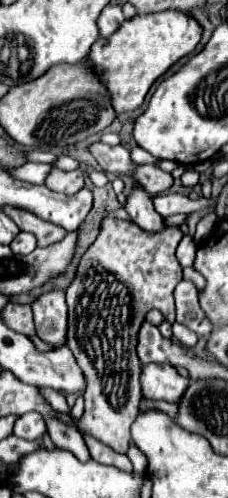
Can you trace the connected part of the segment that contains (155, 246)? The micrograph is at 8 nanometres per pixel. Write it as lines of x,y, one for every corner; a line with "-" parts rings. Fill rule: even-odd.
107,217
97,241
83,255
75,281
69,287
69,329
67,345
77,357
87,377
85,413
79,421
57,413
57,419
75,425
81,435
101,439
119,453
127,453
131,443
129,427
139,413
143,391
139,387
141,363
135,351
137,331
149,309
165,311
165,319
175,323
173,289
181,281
181,265
175,249
183,237
179,227
147,233
133,221

